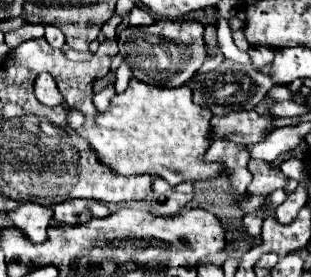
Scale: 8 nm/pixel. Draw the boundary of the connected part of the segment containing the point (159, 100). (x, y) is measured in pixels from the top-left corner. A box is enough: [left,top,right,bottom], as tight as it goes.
[34,72,222,186]

